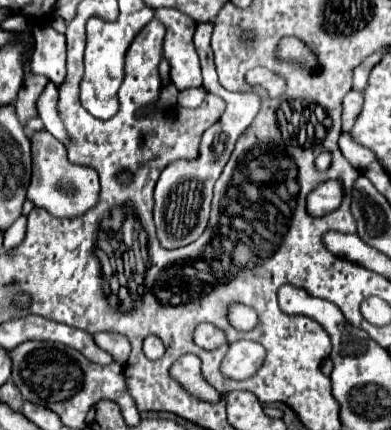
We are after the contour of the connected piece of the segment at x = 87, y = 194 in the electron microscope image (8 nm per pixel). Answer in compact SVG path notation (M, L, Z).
M46 130L32 136L32 182L28 186L28 200L32 200L34 206L48 210L52 216L78 216L96 204L98 190L98 174L92 168L70 164L62 142L46 134Z

